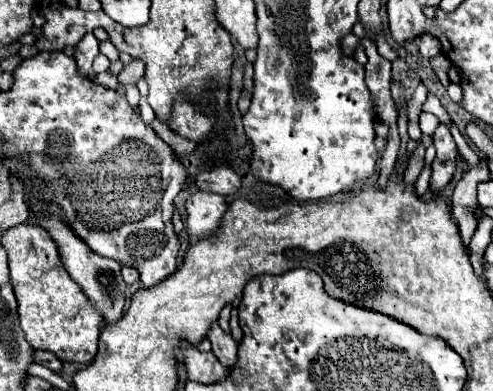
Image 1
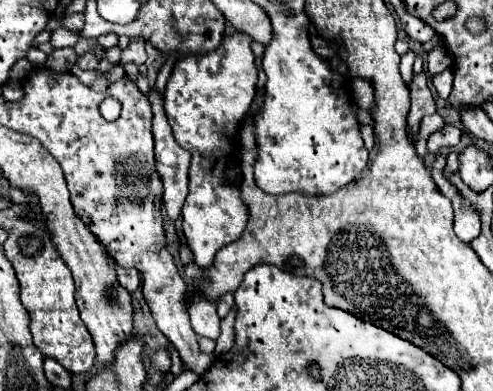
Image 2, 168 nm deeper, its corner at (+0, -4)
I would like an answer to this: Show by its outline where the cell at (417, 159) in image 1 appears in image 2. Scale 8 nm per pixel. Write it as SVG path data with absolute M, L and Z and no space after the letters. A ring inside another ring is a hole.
M424 71L412 75L412 81L408 83L408 89L410 89L410 103L412 103L410 115L408 115L408 129L410 129L410 135L416 137L420 119L424 115L436 113L436 105L434 105L430 89L426 85L426 73Z

